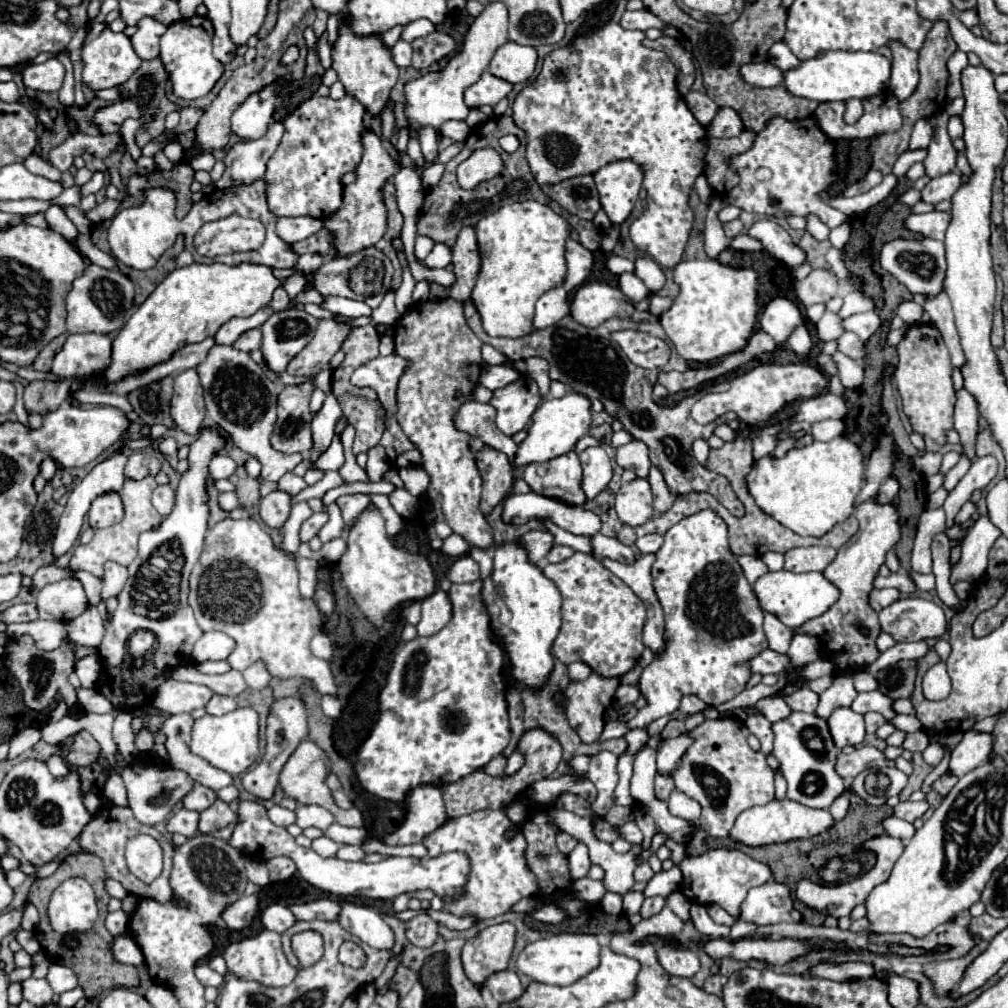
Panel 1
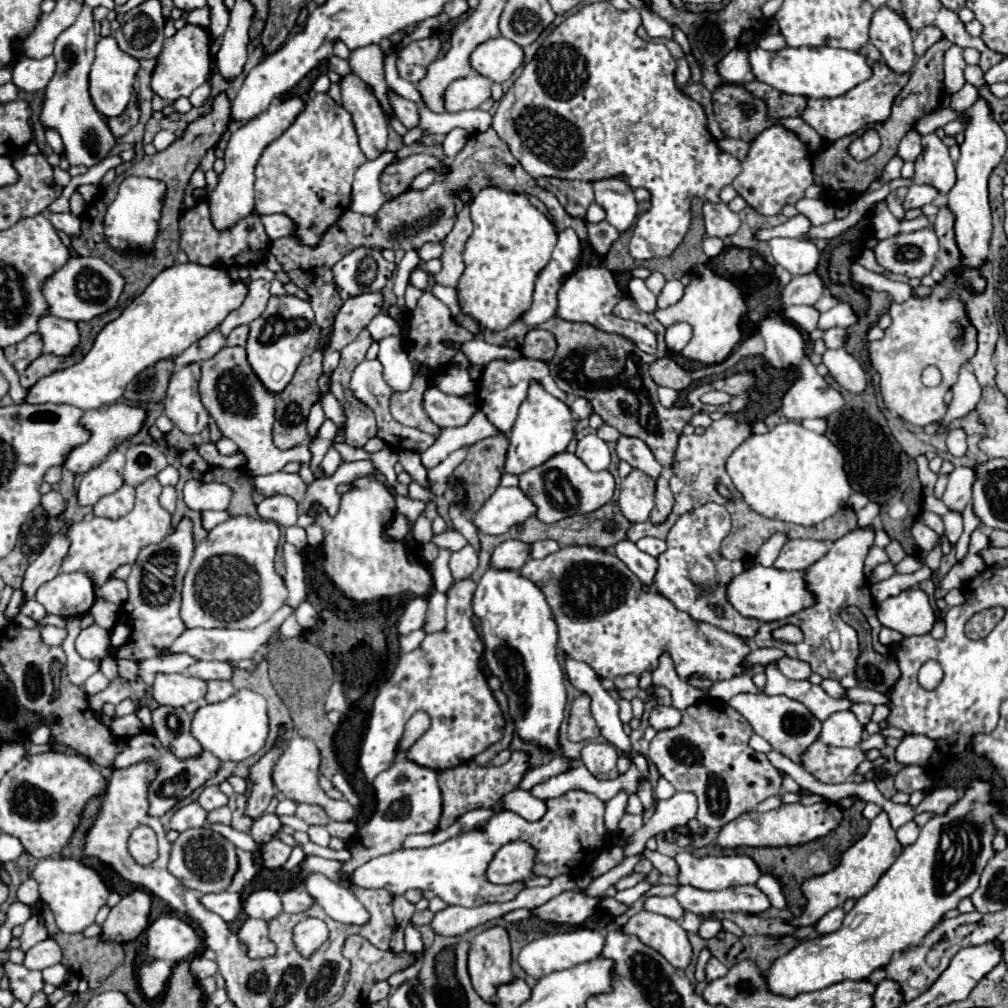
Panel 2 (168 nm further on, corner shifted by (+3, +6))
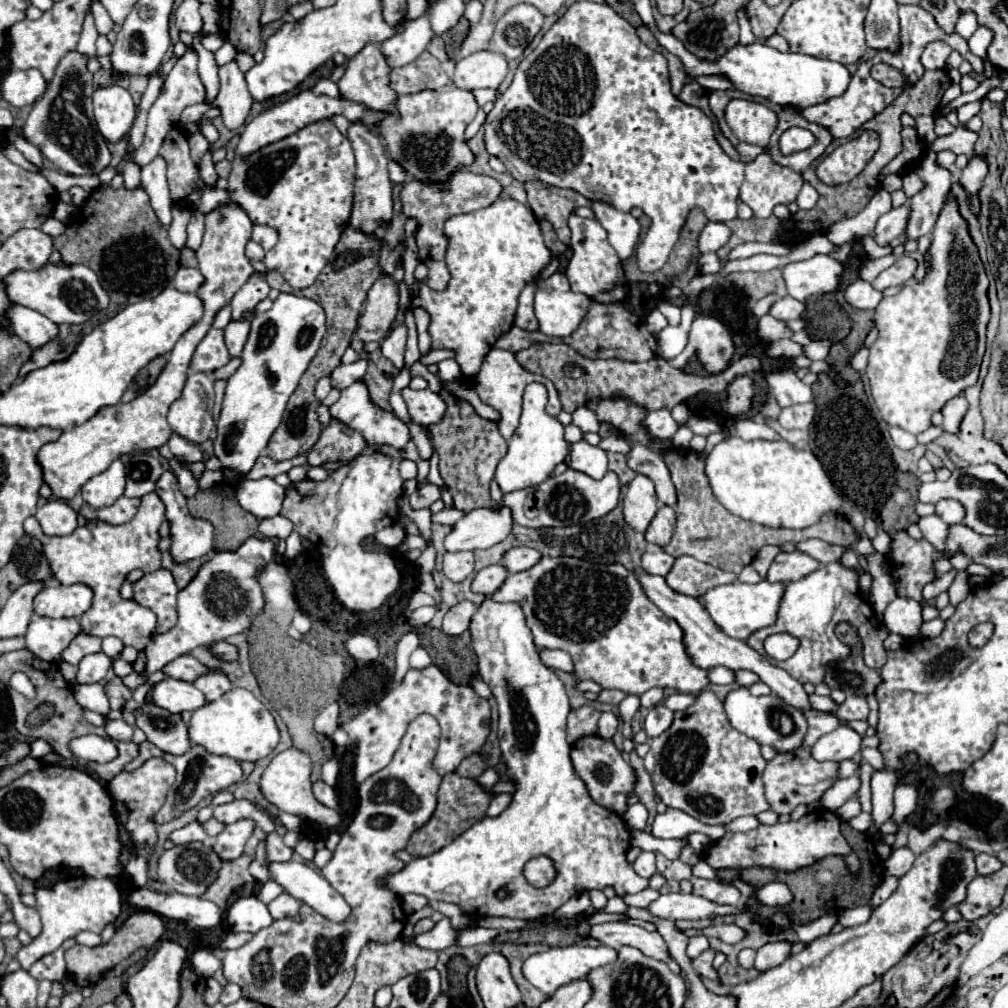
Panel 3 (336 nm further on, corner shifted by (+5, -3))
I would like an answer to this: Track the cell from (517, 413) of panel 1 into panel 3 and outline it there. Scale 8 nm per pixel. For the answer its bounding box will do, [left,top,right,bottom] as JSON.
[474,348,562,438]

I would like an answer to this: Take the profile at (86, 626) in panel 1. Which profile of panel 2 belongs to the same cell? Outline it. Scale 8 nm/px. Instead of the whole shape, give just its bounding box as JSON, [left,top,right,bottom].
[76,625,110,661]

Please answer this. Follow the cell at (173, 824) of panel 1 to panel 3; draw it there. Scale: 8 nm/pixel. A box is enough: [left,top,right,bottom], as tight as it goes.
[170,820,208,846]

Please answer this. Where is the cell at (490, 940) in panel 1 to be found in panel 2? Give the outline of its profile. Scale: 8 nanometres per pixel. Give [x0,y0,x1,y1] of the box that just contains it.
[468,927,514,1003]

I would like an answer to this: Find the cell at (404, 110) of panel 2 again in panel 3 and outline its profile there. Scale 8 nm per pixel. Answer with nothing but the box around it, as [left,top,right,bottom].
[338,44,398,114]

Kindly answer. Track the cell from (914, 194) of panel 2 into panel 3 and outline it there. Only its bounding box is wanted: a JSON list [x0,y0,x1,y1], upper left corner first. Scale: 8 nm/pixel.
[874,204,908,244]

